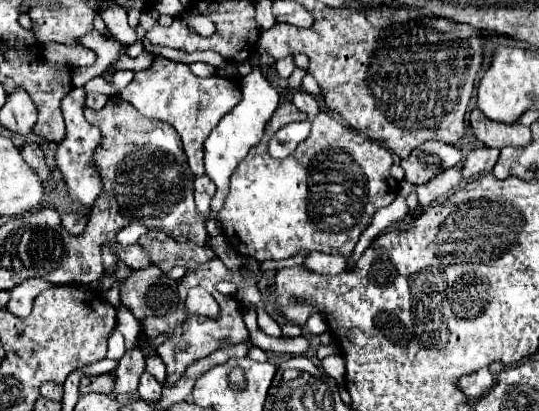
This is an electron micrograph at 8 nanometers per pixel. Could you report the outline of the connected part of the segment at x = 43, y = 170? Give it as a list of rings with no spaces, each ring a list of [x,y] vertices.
[[[24,145],[22,157],[38,173],[38,177],[42,179],[42,183],[50,179],[50,169],[48,169],[48,165],[44,161],[44,155],[42,155],[42,151],[40,151],[38,145]]]

